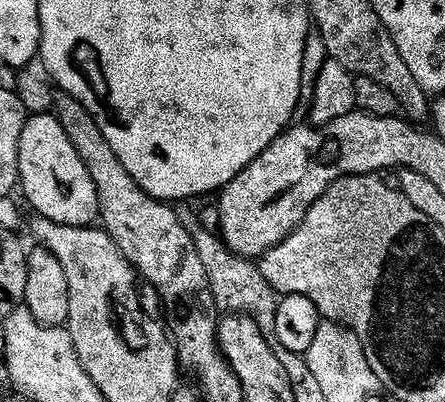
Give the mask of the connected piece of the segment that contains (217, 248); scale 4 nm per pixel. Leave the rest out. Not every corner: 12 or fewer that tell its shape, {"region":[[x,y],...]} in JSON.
{"region":[[191,203],[174,209],[192,234],[214,298],[277,326],[279,293],[259,265],[231,252]]}

